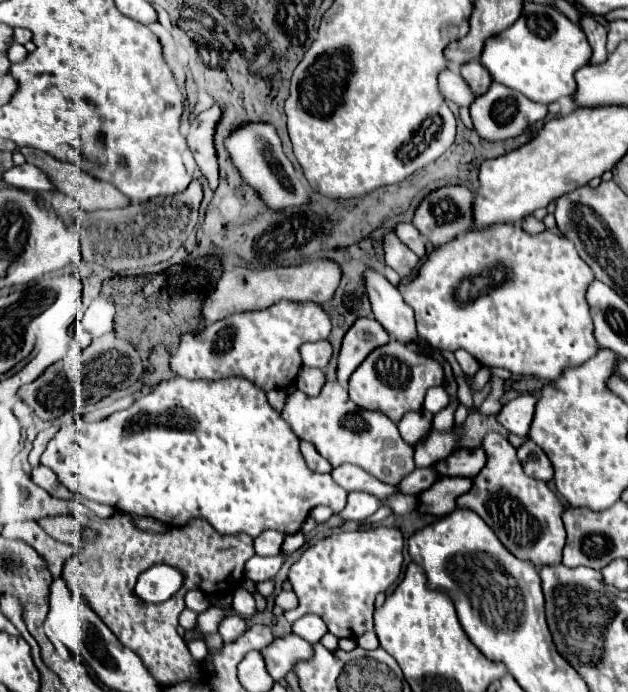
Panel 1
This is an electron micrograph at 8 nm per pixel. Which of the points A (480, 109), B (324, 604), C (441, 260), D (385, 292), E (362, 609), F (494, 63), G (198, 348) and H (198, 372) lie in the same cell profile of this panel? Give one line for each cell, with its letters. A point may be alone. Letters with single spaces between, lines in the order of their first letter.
A
B E
C
D
F
G H

